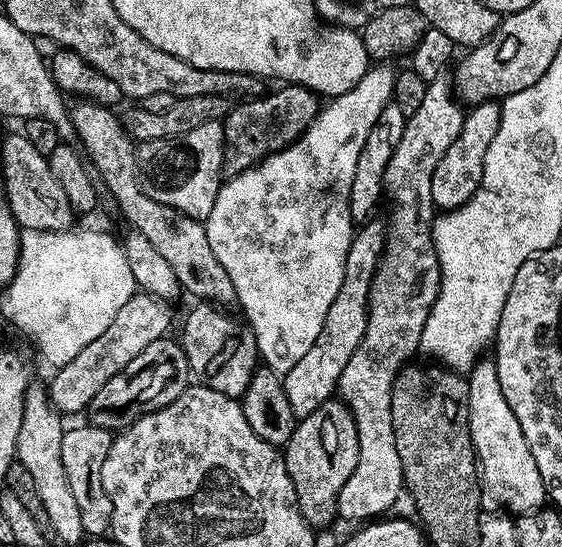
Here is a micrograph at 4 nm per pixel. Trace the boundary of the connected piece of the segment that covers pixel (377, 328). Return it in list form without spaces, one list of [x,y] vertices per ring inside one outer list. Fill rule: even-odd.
[[[440,76],[428,82],[425,100],[421,100],[421,108],[417,108],[417,112],[408,117],[405,132],[401,132],[401,141],[397,148],[393,148],[393,156],[385,168],[383,188],[386,201],[391,201],[391,211],[387,218],[385,217],[383,254],[379,257],[367,301],[365,336],[361,336],[357,352],[349,356],[349,364],[345,364],[345,372],[341,372],[337,387],[338,397],[347,405],[357,424],[359,441],[357,468],[353,468],[353,476],[345,480],[345,488],[341,488],[341,496],[337,500],[337,514],[340,519],[344,518],[347,522],[355,522],[354,524],[363,524],[386,515],[405,490],[401,456],[397,456],[397,440],[393,440],[393,380],[398,372],[414,359],[411,357],[420,353],[421,332],[425,332],[425,320],[429,320],[429,312],[439,295],[439,261],[431,235],[431,224],[437,217],[437,207],[433,200],[433,172],[441,156],[445,156],[449,144],[457,140],[457,132],[461,132],[464,117],[464,107],[453,93],[450,77]]]

